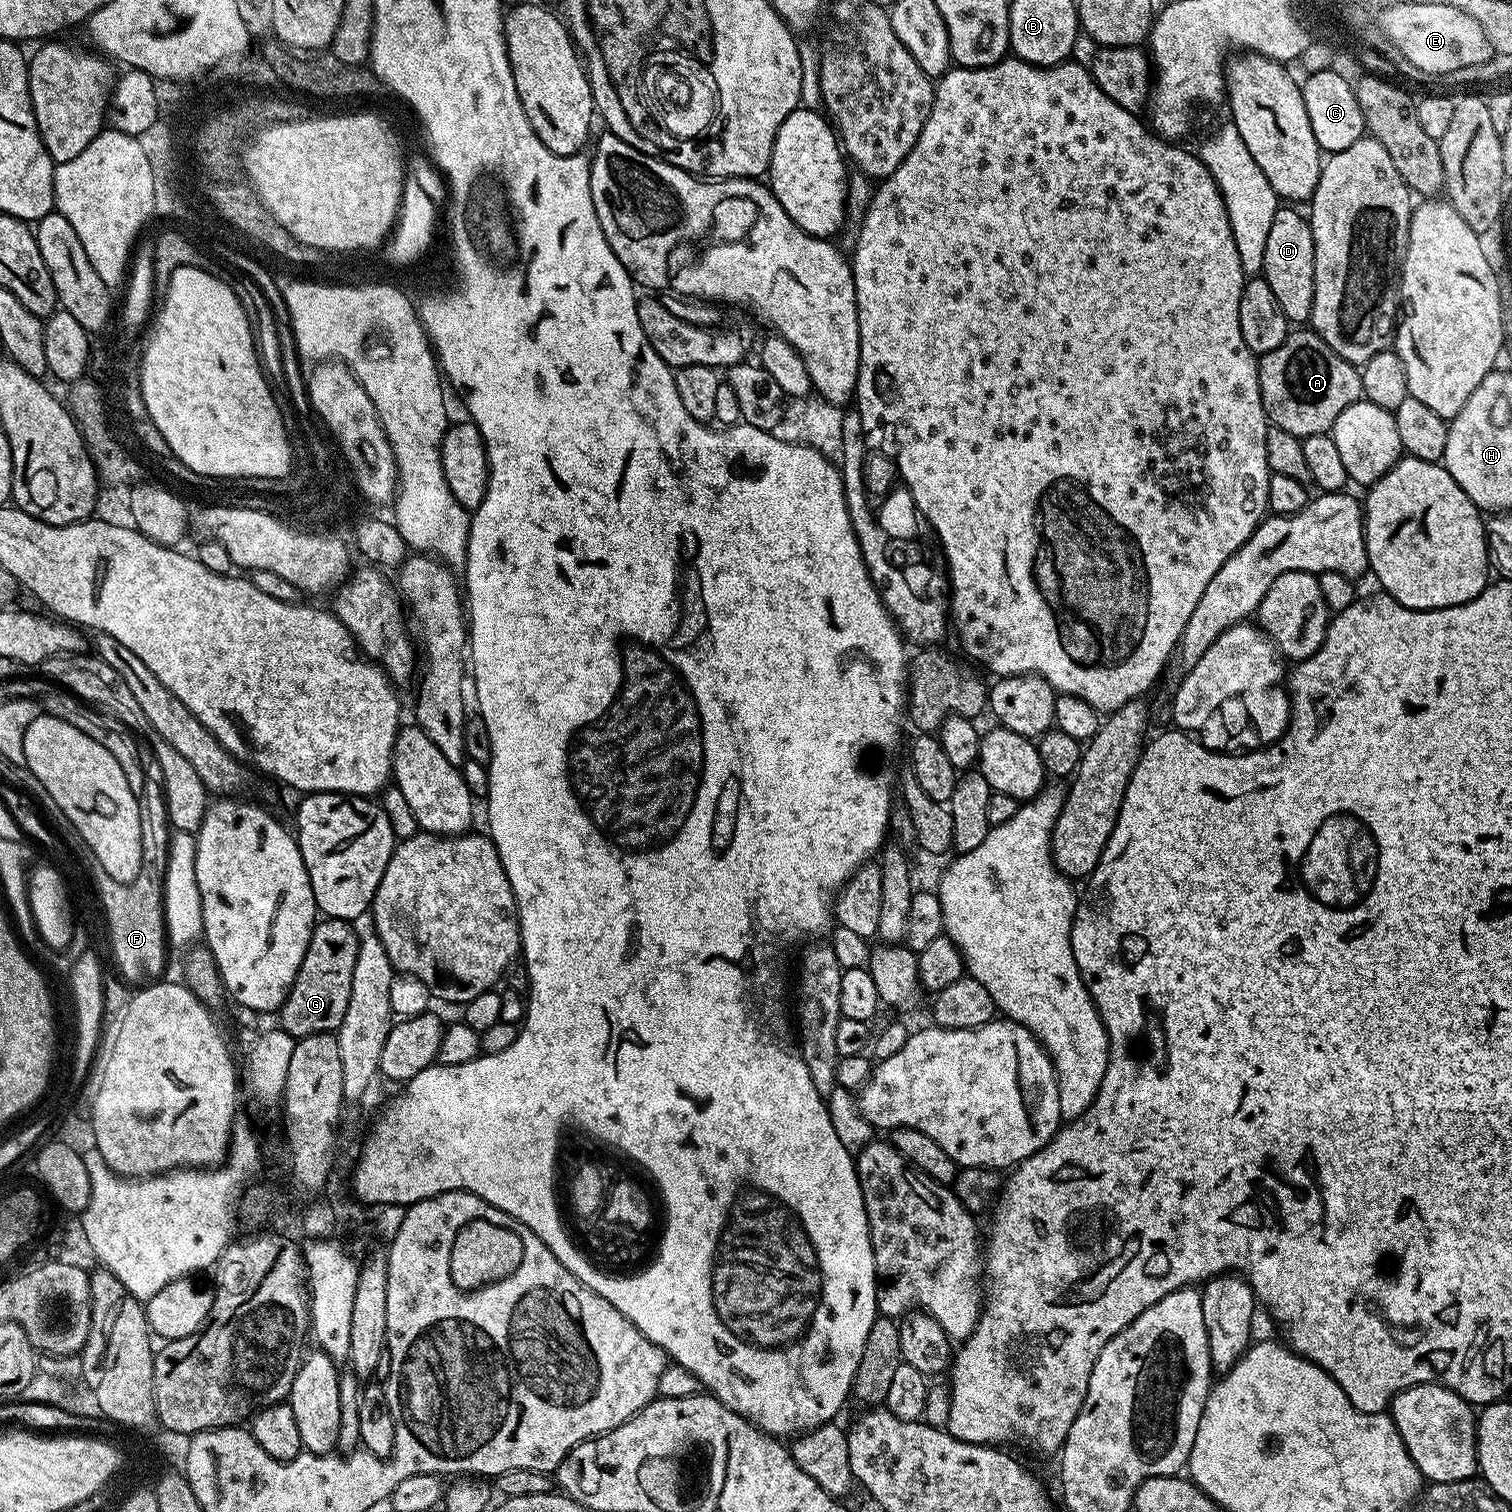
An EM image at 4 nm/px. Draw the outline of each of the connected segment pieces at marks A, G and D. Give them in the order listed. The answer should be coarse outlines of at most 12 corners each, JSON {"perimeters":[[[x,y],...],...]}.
{"perimeters":[[[1296,330],[1259,357],[1271,427],[1331,433],[1357,365]],[[321,919],[278,1010],[297,1038],[342,1026],[360,936]],[[1277,207],[1262,279],[1293,325],[1311,321],[1309,217]]]}

